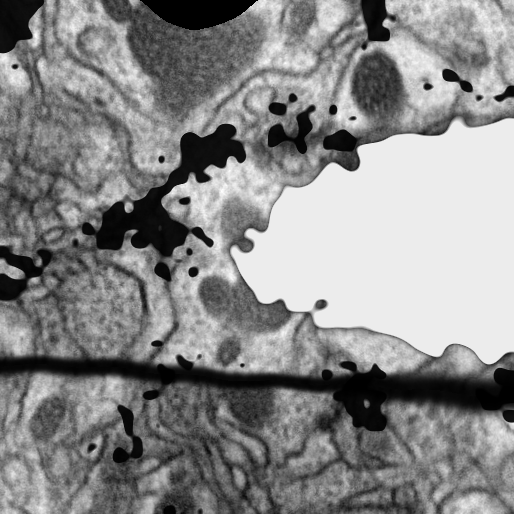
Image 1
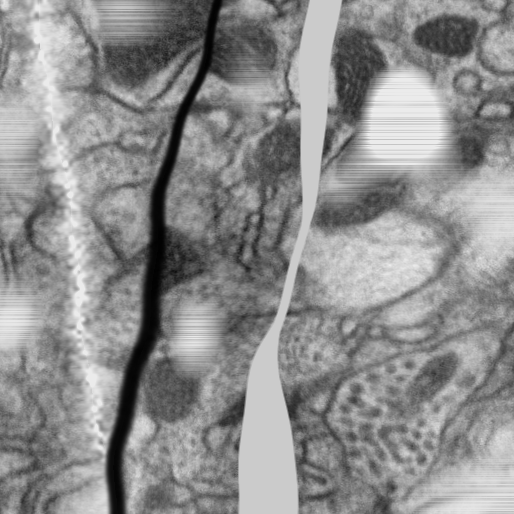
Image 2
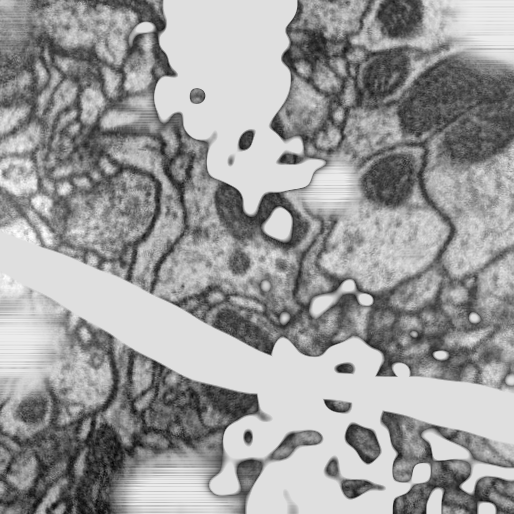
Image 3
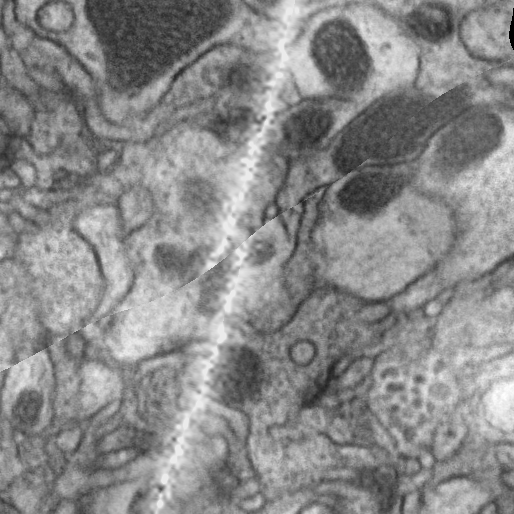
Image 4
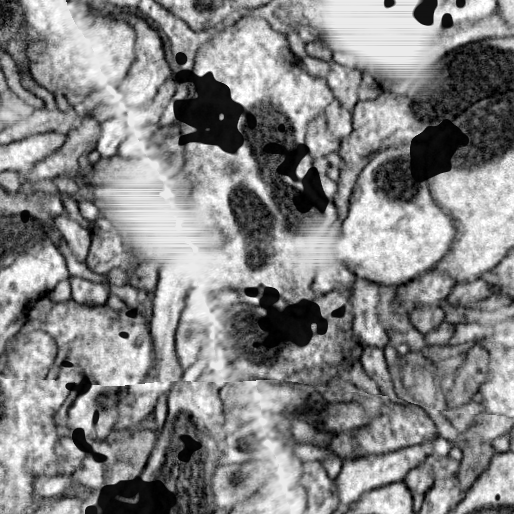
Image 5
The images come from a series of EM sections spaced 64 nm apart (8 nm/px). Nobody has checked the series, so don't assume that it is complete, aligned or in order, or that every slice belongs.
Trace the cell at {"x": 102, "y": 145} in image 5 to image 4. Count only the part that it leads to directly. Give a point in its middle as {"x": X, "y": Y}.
{"x": 25, "y": 170}

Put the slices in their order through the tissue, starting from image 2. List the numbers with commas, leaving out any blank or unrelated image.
2, 4, 1, 3, 5

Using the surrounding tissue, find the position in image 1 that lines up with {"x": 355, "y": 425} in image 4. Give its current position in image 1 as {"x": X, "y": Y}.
{"x": 373, "y": 445}

